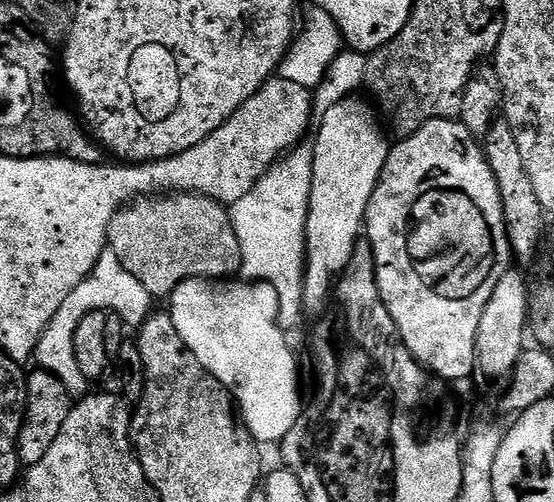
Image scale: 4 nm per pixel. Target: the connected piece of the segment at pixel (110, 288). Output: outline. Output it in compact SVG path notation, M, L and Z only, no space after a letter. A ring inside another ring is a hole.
M106 248L92 272L82 280L79 288L75 288L75 292L71 292L71 296L67 296L67 300L63 300L63 304L59 304L59 312L55 312L55 316L47 324L35 351L36 365L58 378L70 395L80 395L83 379L73 355L75 328L79 328L79 320L83 320L83 316L90 314L94 308L105 312L113 309L117 314L125 314L126 324L131 330L137 330L152 313L153 305L153 295L147 292L147 288L143 288L143 284L139 284L139 280L135 280L135 276L131 276L131 272L127 272L127 268L123 268L123 264L119 264L119 256L115 256L113 250Z

